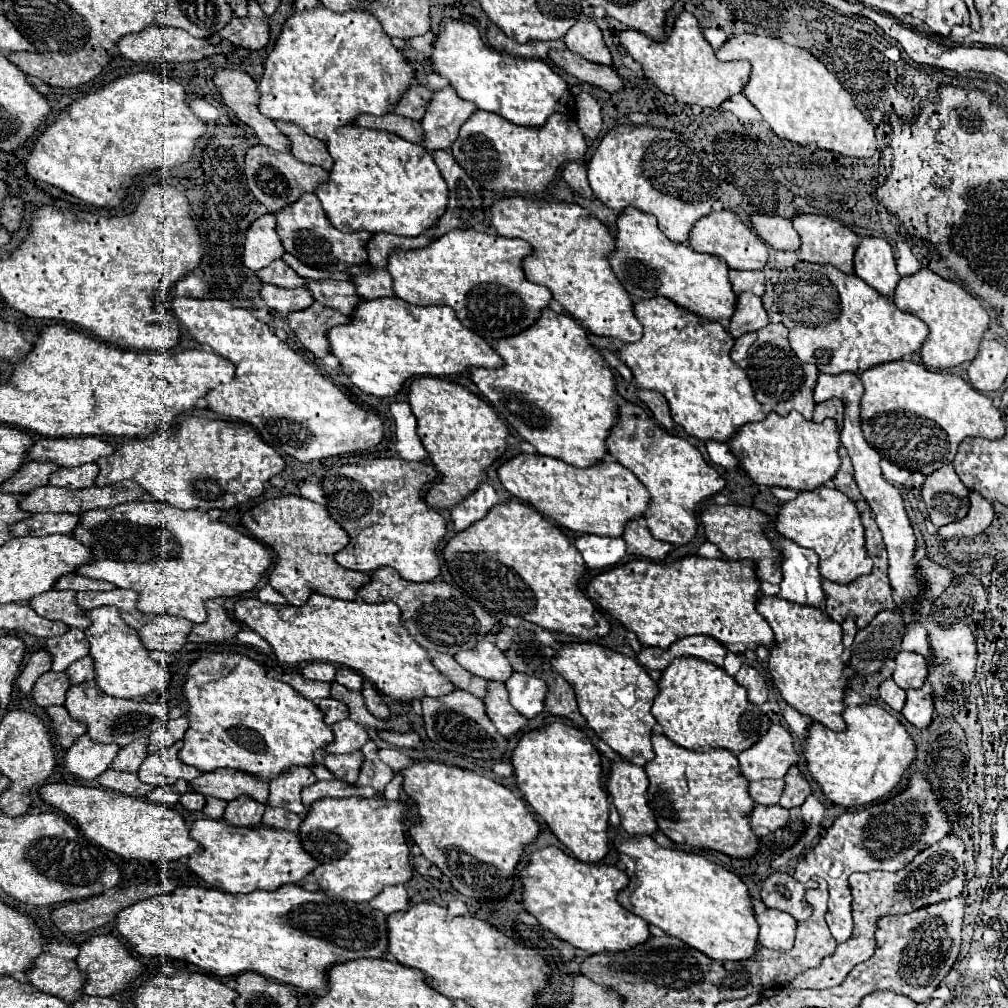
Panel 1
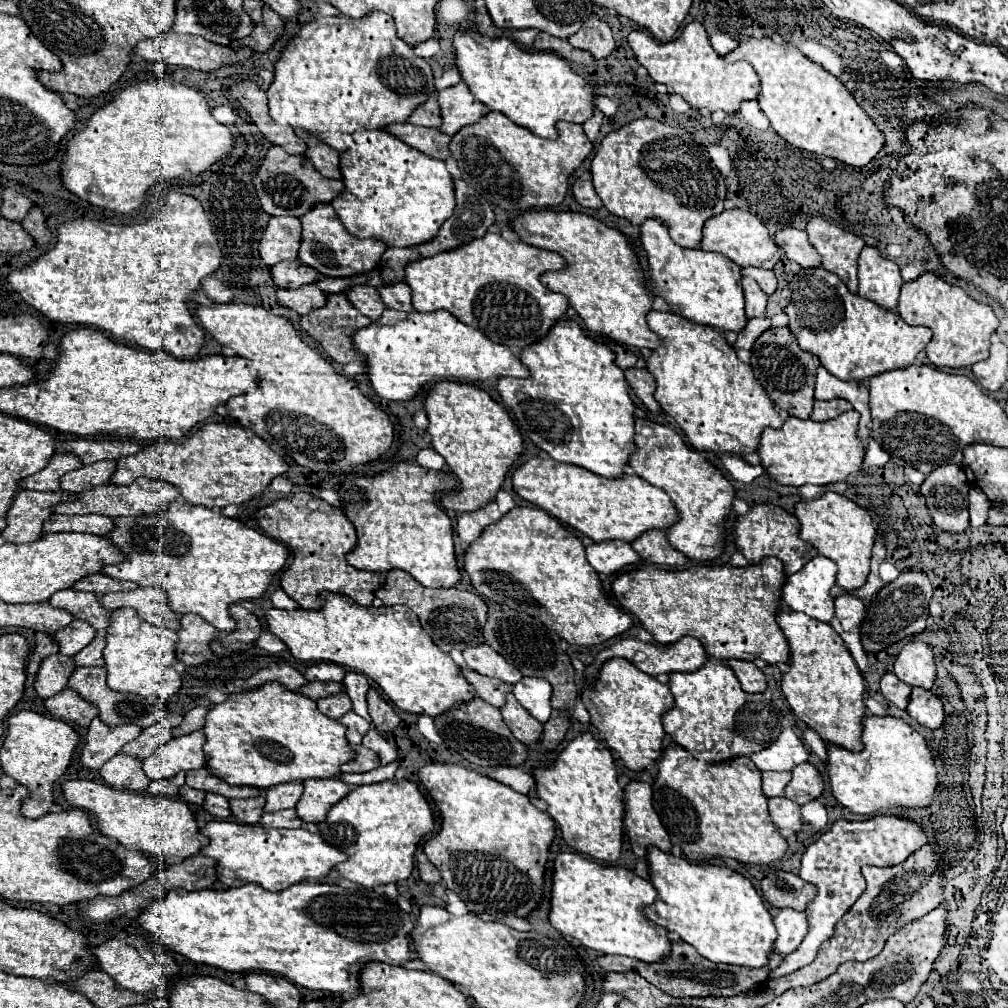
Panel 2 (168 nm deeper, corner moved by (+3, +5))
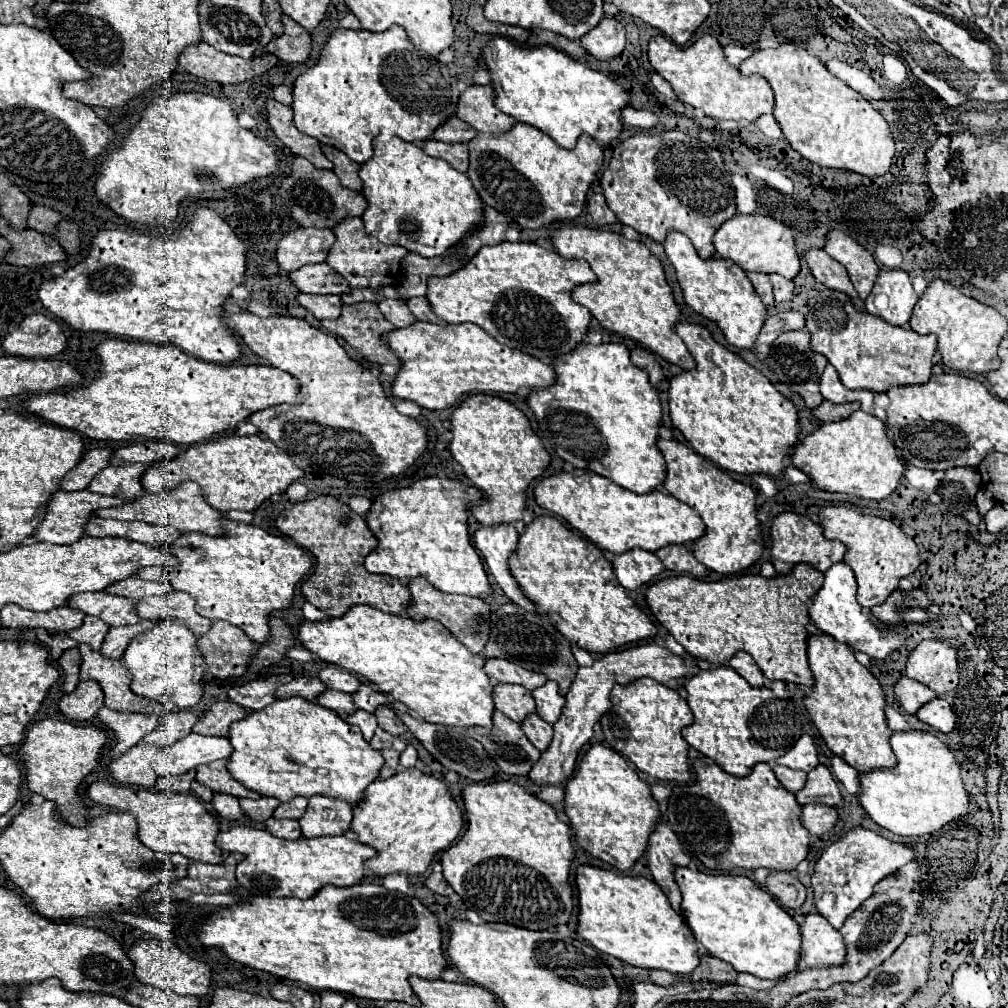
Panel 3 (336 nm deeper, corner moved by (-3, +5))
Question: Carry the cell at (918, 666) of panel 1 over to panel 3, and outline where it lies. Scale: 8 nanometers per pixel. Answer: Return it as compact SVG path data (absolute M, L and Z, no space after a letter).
M921 640L909 654L905 674L941 696L953 690L959 682L957 654L949 642Z

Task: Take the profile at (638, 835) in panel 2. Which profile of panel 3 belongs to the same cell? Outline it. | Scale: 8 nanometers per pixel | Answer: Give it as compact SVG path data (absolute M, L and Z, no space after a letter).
M659 820L653 834L649 836L647 846L647 864L653 874L653 880L663 888L671 906L679 912L681 892L673 880L673 868L689 866L687 854L681 850L681 844L673 830L667 826L665 820Z

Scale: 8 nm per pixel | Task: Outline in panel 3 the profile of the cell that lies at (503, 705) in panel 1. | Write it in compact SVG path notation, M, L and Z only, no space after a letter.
M531 712L527 714L527 718L521 722L521 728L525 732L525 736L529 738L529 742L539 748L541 752L547 748L547 744L551 742L551 736L553 736L553 728L549 722L541 720L539 714Z

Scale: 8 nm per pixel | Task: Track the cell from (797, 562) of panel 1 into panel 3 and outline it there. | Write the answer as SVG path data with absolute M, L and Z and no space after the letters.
M837 562L837 564L833 564L827 572L823 572L823 584L821 584L821 588L817 590L817 594L813 596L811 604L809 604L809 618L811 618L811 622L813 622L821 632L831 634L833 638L837 638L837 640L841 640L841 642L845 642L845 644L849 644L849 646L857 644L857 648L859 648L861 652L865 652L865 654L869 654L869 656L873 656L873 658L877 658L877 660L883 660L885 656L889 656L893 650L897 650L897 648L903 644L903 638L901 638L901 636L891 634L891 632L883 632L883 626L881 626L881 624L877 624L875 620L869 620L869 616L863 616L861 606L859 606L859 602L855 600L855 576L853 576L851 568L849 568L845 562Z

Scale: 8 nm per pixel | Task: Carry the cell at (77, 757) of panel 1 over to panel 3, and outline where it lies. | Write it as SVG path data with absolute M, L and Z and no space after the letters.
M107 706L99 710L99 720L113 730L115 734L115 744L111 748L111 758L119 758L125 754L131 746L135 746L145 734L153 732L157 726L157 716L143 716L143 714L121 714L121 712L111 712Z

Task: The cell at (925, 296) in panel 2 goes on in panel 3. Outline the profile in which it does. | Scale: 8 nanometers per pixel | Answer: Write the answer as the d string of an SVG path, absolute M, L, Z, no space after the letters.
M933 280L913 308L909 326L919 334L937 334L943 364L957 372L985 374L999 366L997 346L1007 330L1007 320L995 308L961 294L943 280Z

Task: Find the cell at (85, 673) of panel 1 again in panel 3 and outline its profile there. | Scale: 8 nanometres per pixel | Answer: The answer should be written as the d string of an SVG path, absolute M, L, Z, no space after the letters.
M143 620L135 626L119 626L119 628L109 628L103 646L101 646L101 654L111 658L111 660L119 660L127 648L127 644L135 638L135 634L147 630L151 626L151 620Z

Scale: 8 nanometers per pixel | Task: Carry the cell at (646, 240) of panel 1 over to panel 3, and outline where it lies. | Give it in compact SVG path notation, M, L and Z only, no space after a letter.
M677 230L667 232L663 240L663 248L677 272L677 282L683 290L685 302L697 314L713 320L723 330L729 344L737 348L753 348L753 342L757 340L757 334L767 316L767 308L755 294L751 282L747 280L747 274L727 258L721 258L721 256L715 256L709 260L699 258L691 240Z

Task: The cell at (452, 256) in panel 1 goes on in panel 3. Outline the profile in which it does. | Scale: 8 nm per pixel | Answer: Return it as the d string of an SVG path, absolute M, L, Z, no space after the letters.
M499 242L495 246L483 246L465 268L453 272L449 276L431 276L427 282L427 300L433 312L449 322L471 322L481 326L487 334L491 334L497 342L531 354L539 360L555 358L559 354L571 352L579 342L583 342L583 334L587 332L591 312L571 300L571 290L577 284L595 282L595 274L587 260L567 260L561 258L555 250L547 250L537 246L535 242Z

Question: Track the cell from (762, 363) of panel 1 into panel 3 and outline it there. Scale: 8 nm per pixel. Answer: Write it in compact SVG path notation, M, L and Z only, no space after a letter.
M793 330L793 332L779 334L779 338L771 344L771 354L765 358L765 364L791 390L797 388L797 394L805 400L807 408L817 408L823 402L823 396L819 392L819 376L823 374L827 358L817 352L813 354L813 350L809 348L809 332L807 330Z

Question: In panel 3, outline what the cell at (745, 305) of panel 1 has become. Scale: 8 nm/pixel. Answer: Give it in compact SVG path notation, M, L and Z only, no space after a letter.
M751 272L747 274L747 278L751 280L755 292L759 294L759 298L763 300L763 304L769 308L773 304L773 292L771 292L771 282L769 282L769 276L767 274L757 274L757 272Z

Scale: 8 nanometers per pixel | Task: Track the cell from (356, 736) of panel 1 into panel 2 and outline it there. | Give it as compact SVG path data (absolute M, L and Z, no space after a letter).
M353 710L347 712L341 720L341 724L347 726L347 740L351 746L359 746L361 738L367 734L367 730L371 728L371 722L367 722L365 718L361 718L359 714L355 714Z

